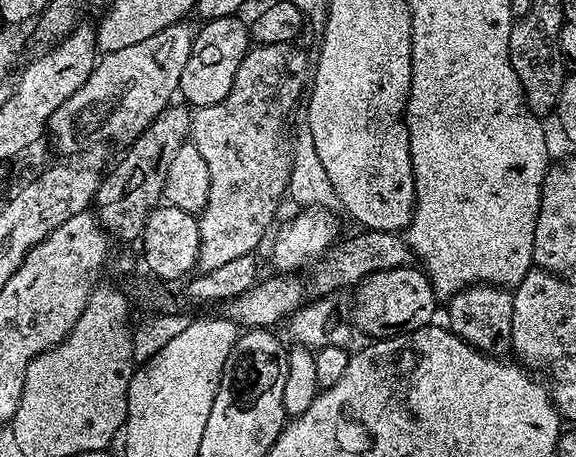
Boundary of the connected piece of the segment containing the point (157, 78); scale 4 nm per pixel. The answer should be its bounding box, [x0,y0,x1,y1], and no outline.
[47,22,197,154]

